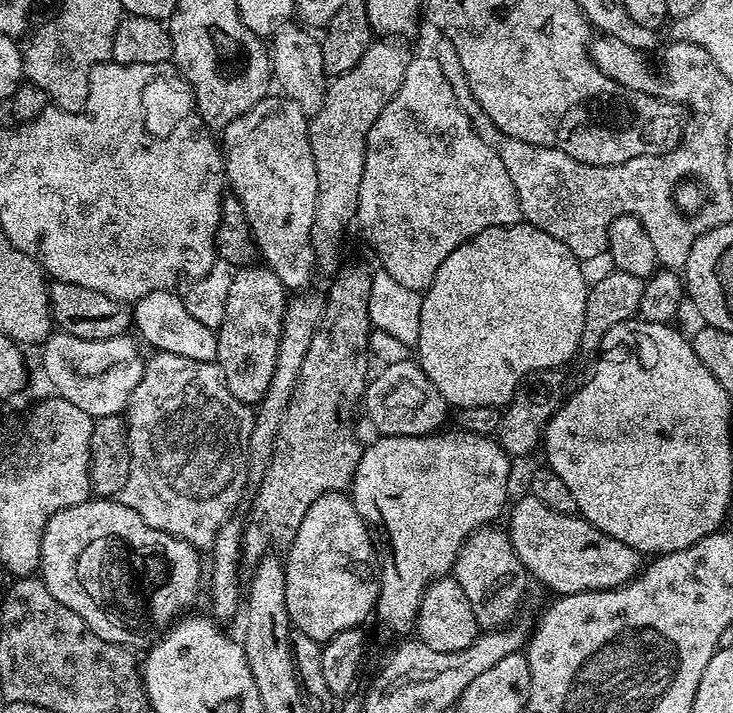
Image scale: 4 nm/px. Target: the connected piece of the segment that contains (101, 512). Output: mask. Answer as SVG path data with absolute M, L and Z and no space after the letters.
M89 498L83 500L78 506L61 508L60 511L52 516L42 536L38 572L45 586L50 590L50 594L54 594L54 598L58 598L58 602L62 602L62 606L70 606L70 610L74 610L74 614L78 614L78 618L82 618L82 622L86 622L86 626L90 626L90 630L94 630L94 634L98 634L98 638L106 638L110 642L123 644L133 650L139 650L139 648L147 650L173 624L177 623L191 609L188 607L195 602L196 595L200 592L200 556L201 553L193 544L188 544L184 540L180 540L177 536L171 536L162 530L154 530L154 526L142 522L142 518L138 513L130 510L119 499Z

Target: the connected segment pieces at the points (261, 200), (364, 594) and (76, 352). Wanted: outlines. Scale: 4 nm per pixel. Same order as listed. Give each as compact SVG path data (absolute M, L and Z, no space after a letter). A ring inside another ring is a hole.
M269 94L222 131L226 184L244 207L257 245L264 240L312 236L319 186L308 126L309 117L298 103L283 94ZM292 228L294 236L290 236Z
M328 492L318 498L306 510L302 526L298 526L296 537L287 545L286 563L286 610L291 627L306 634L312 640L323 642L334 638L342 630L359 628L364 619L373 615L376 600L380 597L380 570L378 548L372 545L368 533L369 521L363 520L351 499L344 492Z
M56 332L46 339L42 351L42 364L47 378L52 382L57 395L71 402L78 410L97 419L110 415L121 415L128 407L134 388L138 386L144 373L145 359L140 354L137 341L129 335L115 336L112 339L82 339L74 338L68 333Z

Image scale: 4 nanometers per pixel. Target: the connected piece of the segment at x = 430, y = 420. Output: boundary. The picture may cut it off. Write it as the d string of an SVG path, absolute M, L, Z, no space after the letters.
M412 359L398 360L388 365L377 377L367 383L364 405L371 424L379 435L427 436L433 435L444 425L450 405L428 378L421 365Z

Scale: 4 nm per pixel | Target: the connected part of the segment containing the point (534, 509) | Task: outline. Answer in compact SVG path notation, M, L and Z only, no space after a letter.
M530 494L511 505L507 513L506 531L512 539L518 558L557 597L573 596L579 592L605 592L620 588L636 579L642 571L642 554L618 538L610 538L589 520L577 514L558 514L546 502L538 502Z

